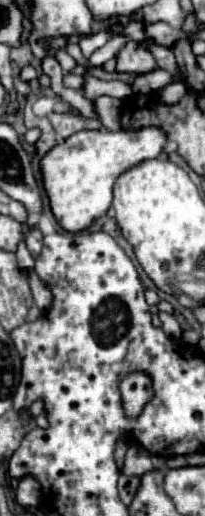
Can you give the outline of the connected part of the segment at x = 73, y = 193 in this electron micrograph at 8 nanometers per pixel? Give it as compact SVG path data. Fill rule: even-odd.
M147 126L137 132L109 132L105 128L81 130L69 136L65 142L53 146L39 164L43 174L43 188L49 196L51 212L59 226L73 234L87 230L109 210L117 176L143 160L157 158L165 142L167 138L159 128Z

